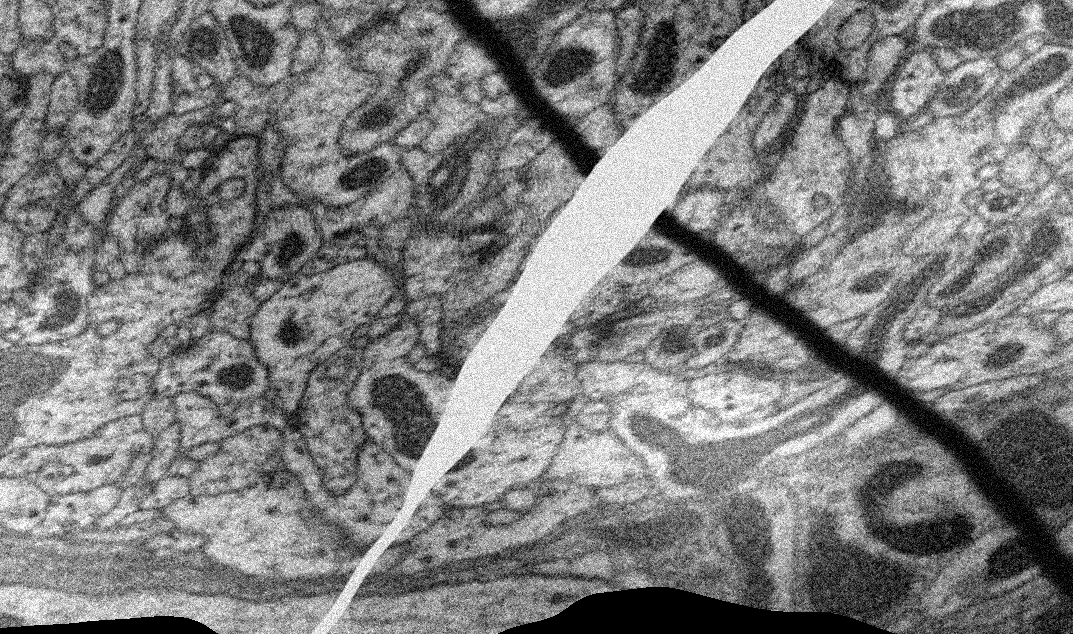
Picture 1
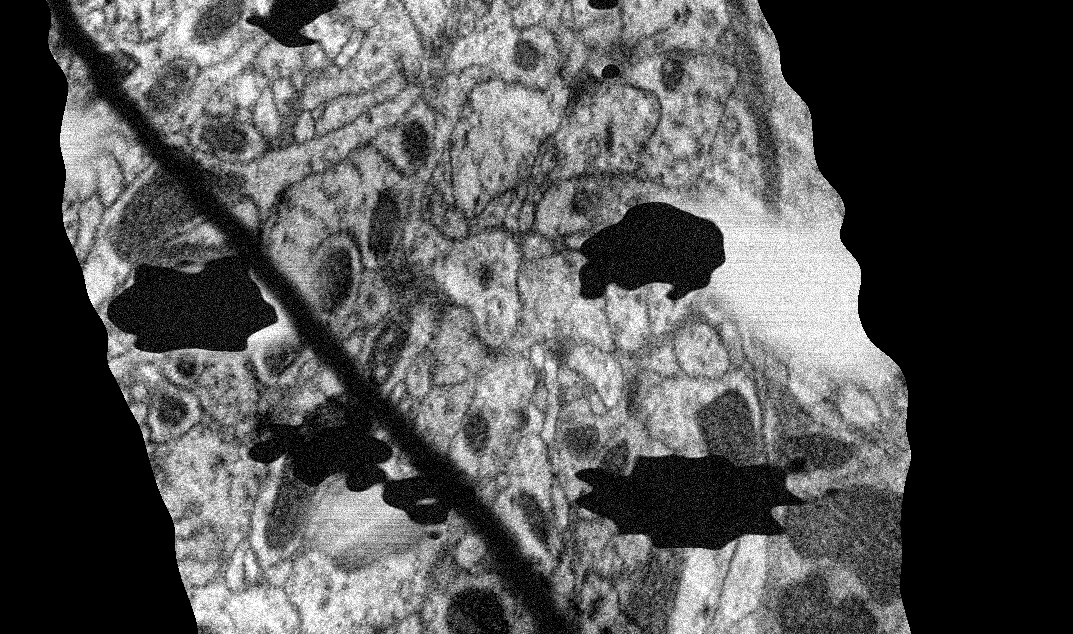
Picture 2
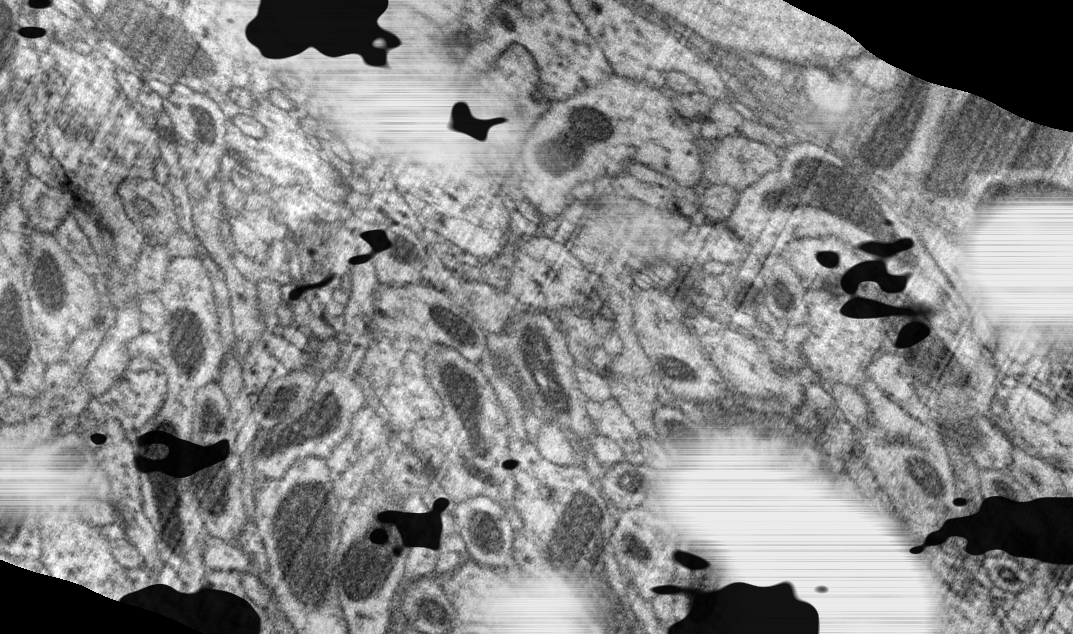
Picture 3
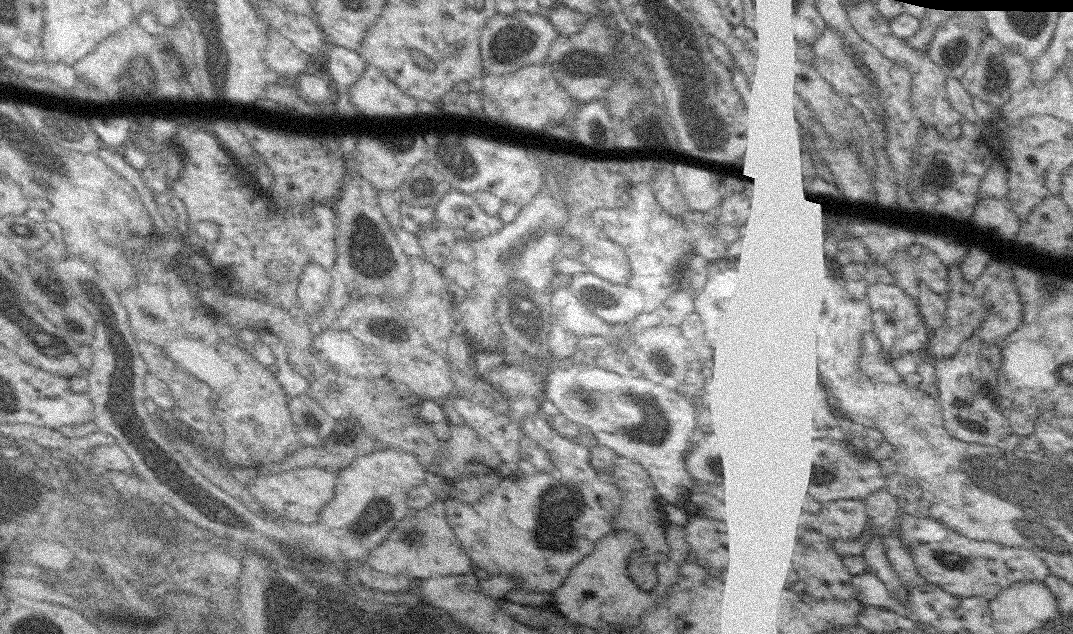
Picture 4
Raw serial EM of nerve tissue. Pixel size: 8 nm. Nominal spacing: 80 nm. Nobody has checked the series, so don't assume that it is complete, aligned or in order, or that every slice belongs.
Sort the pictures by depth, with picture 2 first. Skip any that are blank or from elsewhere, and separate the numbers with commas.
2, 3, 1, 4

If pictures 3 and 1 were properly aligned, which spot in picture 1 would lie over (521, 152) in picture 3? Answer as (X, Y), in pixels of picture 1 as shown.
(359, 384)

